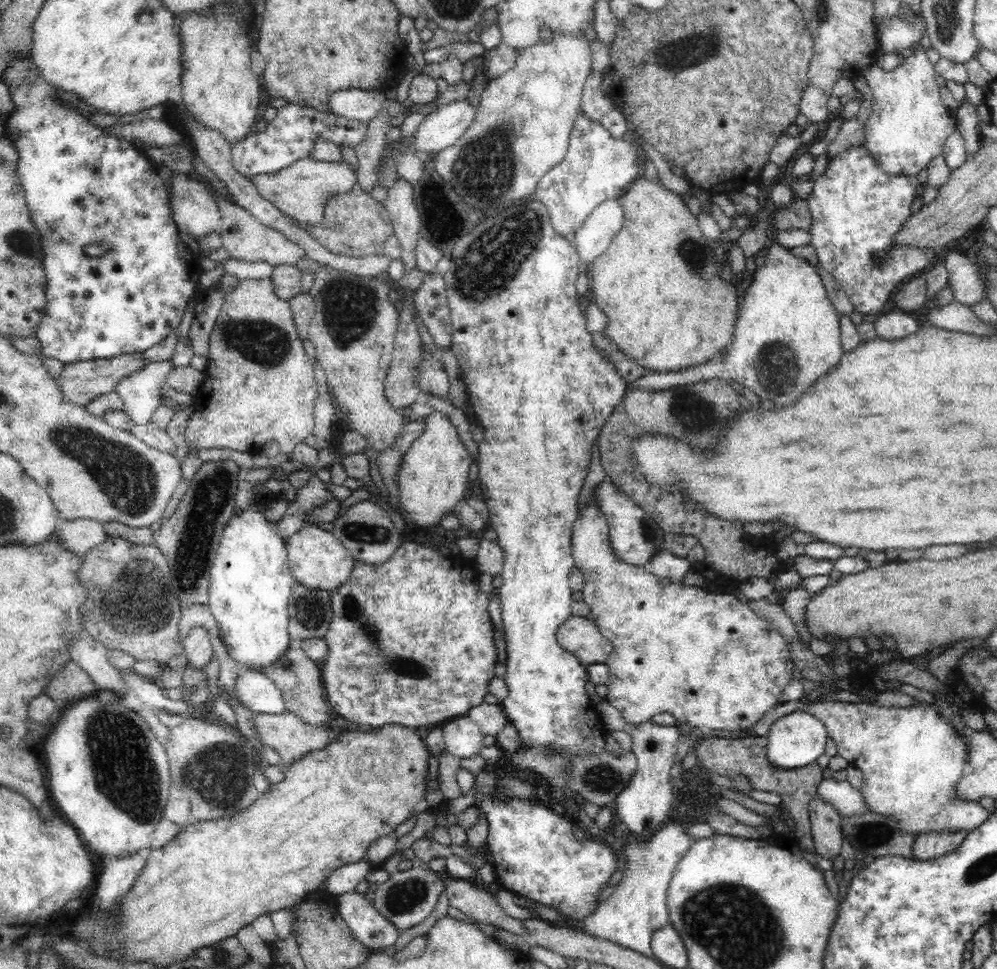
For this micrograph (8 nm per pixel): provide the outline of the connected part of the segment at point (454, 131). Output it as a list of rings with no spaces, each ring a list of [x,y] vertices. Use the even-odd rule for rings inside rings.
[[[466,99],[440,105],[436,111],[425,116],[413,134],[415,148],[425,156],[452,146],[470,128],[476,111],[476,107]]]

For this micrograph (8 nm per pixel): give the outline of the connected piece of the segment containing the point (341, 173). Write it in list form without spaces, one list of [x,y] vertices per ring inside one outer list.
[[[306,157],[276,173],[248,177],[260,197],[272,203],[298,226],[319,225],[324,218],[325,204],[337,194],[348,192],[356,185],[356,175],[345,161],[320,162]]]

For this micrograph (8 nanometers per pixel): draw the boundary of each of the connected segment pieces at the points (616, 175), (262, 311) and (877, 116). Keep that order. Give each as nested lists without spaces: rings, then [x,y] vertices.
[[[579,110],[579,115],[575,120],[569,136],[568,152],[560,164],[557,164],[555,168],[552,168],[552,170],[539,180],[534,198],[538,199],[538,201],[546,207],[554,231],[556,231],[560,237],[566,239],[568,234],[575,234],[578,228],[586,222],[588,216],[592,214],[592,211],[601,202],[608,199],[620,198],[630,184],[632,184],[636,178],[640,177],[641,173],[640,160],[638,160],[638,152],[633,141],[629,138],[622,140],[614,139],[603,125],[586,119]]]
[[[271,279],[241,280],[237,284],[237,287],[225,296],[215,324],[215,329],[211,334],[210,354],[208,355],[207,367],[204,371],[207,378],[196,392],[197,412],[191,415],[191,418],[187,421],[185,443],[188,443],[194,451],[216,448],[230,449],[240,453],[252,453],[262,451],[267,443],[272,443],[274,441],[280,445],[281,453],[286,455],[287,462],[295,462],[293,460],[293,452],[296,446],[313,435],[315,430],[314,406],[316,406],[316,398],[318,397],[318,386],[311,364],[312,360],[306,355],[302,341],[293,319],[293,312],[289,305],[289,301],[282,300],[276,296]]]
[[[920,41],[914,42],[912,54],[903,65],[888,72],[879,71],[877,64],[861,70],[875,99],[873,113],[867,122],[865,147],[876,165],[890,175],[917,176],[934,156],[941,154],[946,139],[957,130],[955,113],[940,101],[934,65]]]

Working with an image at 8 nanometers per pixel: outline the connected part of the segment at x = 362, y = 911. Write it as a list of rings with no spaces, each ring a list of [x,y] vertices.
[[[352,890],[339,895],[336,909],[354,938],[364,946],[390,951],[399,931],[386,921],[366,896]]]

